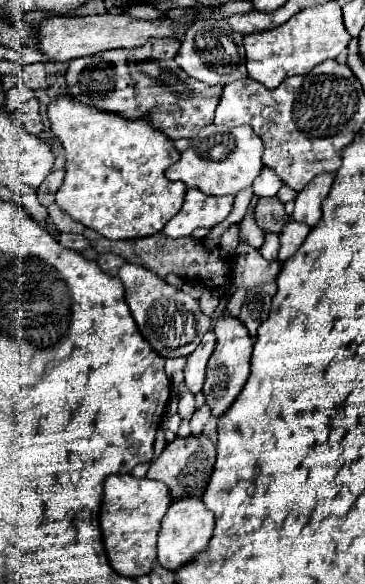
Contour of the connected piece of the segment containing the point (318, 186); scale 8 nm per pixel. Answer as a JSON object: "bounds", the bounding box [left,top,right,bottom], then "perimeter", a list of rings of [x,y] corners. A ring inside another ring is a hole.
{"bounds":[292,173,334,227],"perimeter":[[[332,173],[316,175],[302,189],[302,193],[298,193],[296,205],[294,205],[294,215],[292,215],[294,221],[306,223],[308,227],[314,227],[320,221],[322,201],[328,197],[328,193],[332,189],[332,181],[334,181],[334,175]]]}

